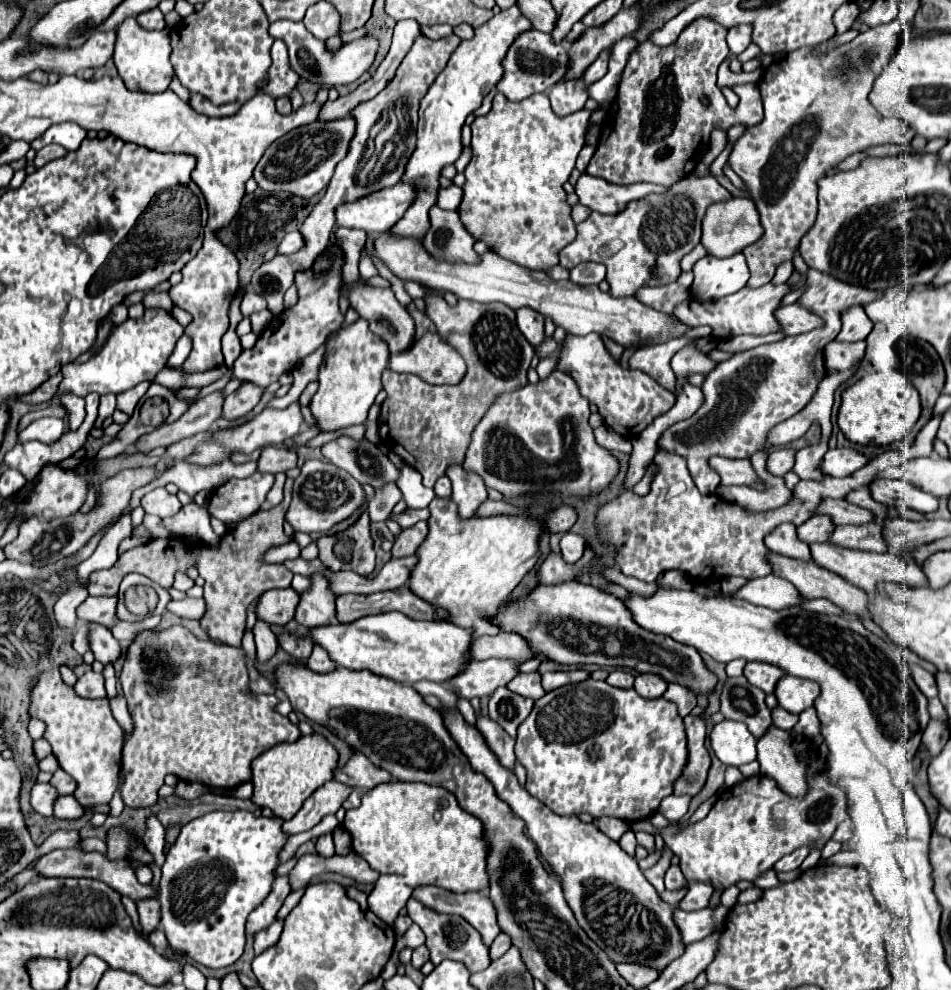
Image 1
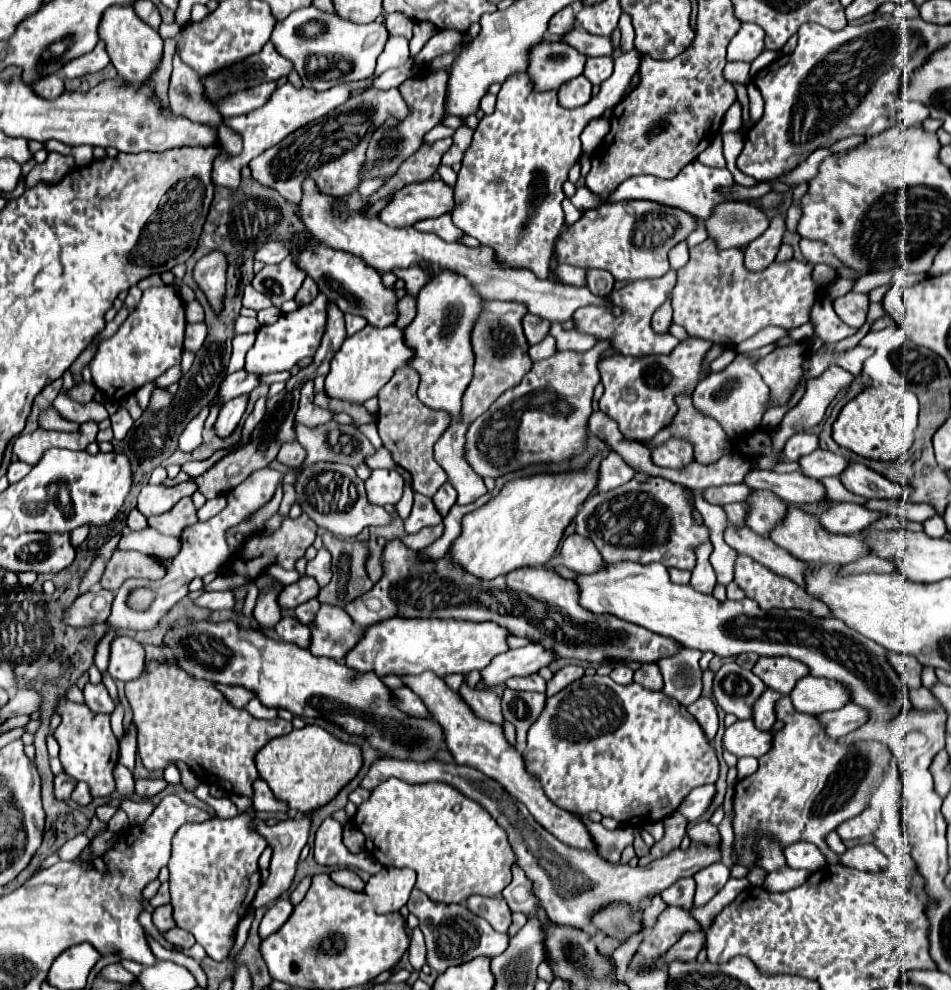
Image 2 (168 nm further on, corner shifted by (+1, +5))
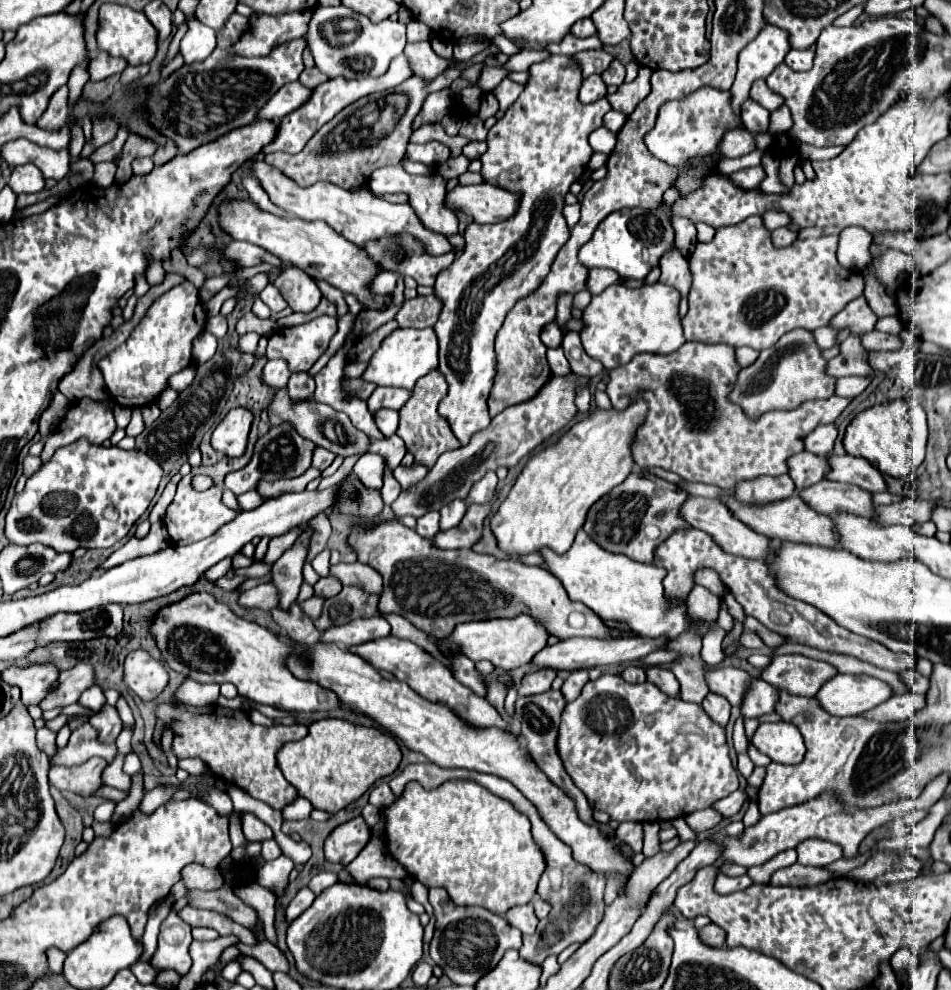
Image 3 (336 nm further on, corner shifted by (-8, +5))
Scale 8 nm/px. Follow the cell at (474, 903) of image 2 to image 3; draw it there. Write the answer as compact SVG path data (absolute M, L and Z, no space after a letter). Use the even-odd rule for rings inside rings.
M524 905L524 907L514 907L512 911L508 911L504 915L508 919L508 923L512 923L516 929L520 929L524 935L532 935L536 931L538 925L538 917L534 913L532 905Z

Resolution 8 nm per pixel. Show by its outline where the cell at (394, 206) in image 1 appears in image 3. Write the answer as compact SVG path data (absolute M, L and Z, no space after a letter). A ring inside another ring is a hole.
M480 183L480 185L458 185L452 195L446 195L446 205L464 207L476 223L500 223L514 217L520 205L520 193L506 191L502 187Z

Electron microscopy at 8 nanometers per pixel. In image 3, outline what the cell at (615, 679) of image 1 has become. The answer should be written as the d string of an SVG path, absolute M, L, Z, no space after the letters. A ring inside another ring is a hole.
M628 665L622 673L624 681L628 683L644 683L646 681L646 673L644 673L644 667L642 665Z

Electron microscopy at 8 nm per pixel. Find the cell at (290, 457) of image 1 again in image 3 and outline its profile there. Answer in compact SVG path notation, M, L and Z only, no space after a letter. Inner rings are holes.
M318 447L318 449L314 451L314 457L312 457L312 467L316 467L316 469L324 471L326 467L330 467L330 465L332 465L334 457L336 457L334 453L330 453L330 451L326 451L326 449Z

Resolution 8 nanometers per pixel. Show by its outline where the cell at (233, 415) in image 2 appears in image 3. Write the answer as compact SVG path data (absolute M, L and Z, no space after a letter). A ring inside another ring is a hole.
M232 409L212 433L212 447L226 457L242 457L246 453L252 413L248 409Z

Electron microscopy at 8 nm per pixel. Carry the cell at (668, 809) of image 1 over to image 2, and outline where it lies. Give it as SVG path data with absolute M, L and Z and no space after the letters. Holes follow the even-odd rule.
M701 785L701 787L695 787L683 801L681 805L677 807L677 811L687 817L689 821L697 821L705 809L709 807L711 803L711 797L715 795L715 787L713 785Z

